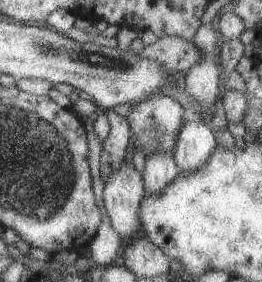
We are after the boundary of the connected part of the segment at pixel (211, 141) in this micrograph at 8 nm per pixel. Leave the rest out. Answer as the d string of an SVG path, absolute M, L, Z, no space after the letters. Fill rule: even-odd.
M184 121L176 136L172 156L179 172L192 172L210 158L217 146L213 133L205 121L200 124Z

